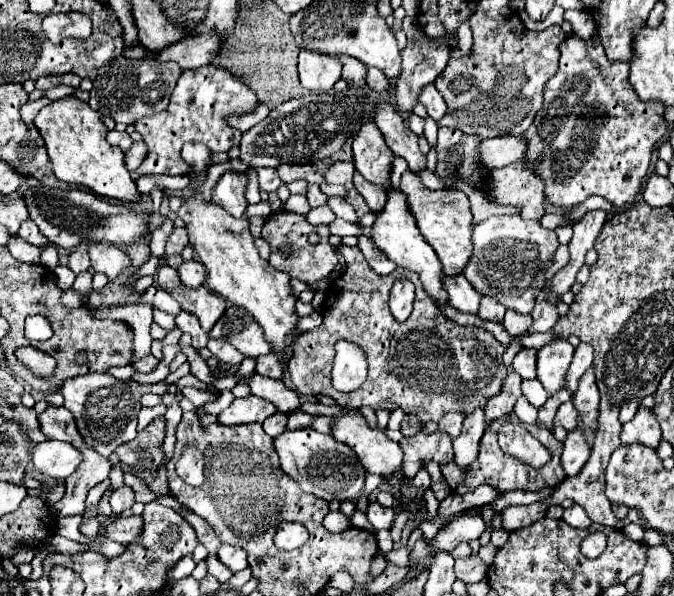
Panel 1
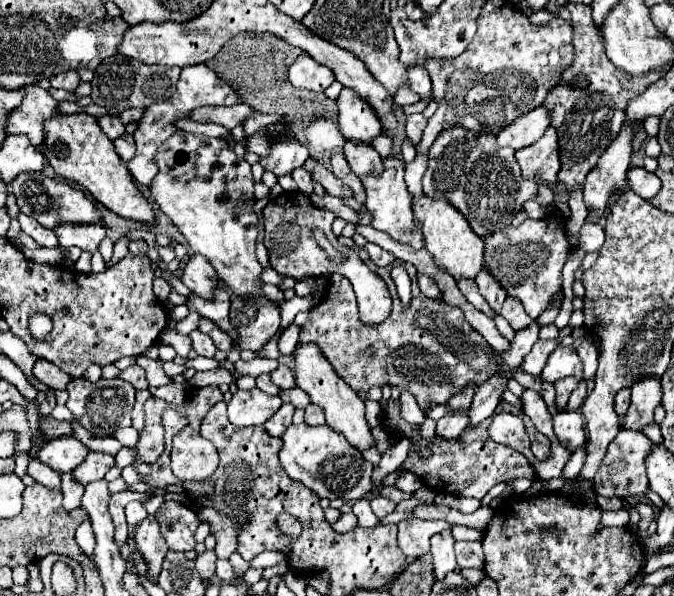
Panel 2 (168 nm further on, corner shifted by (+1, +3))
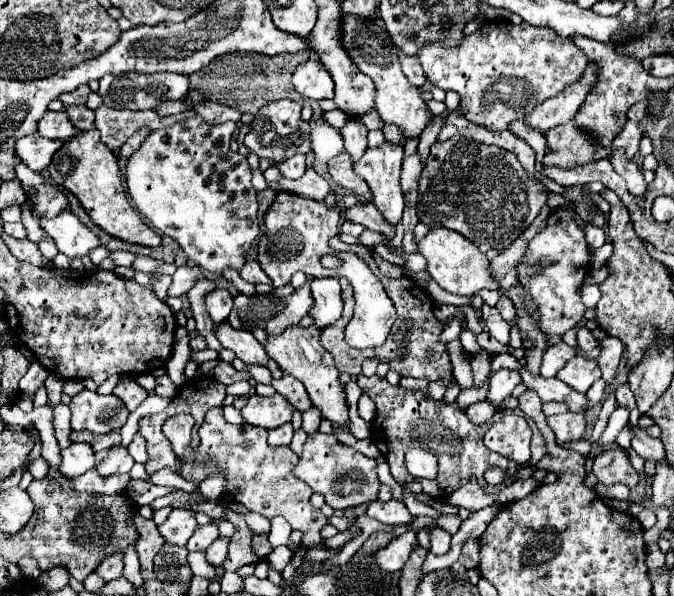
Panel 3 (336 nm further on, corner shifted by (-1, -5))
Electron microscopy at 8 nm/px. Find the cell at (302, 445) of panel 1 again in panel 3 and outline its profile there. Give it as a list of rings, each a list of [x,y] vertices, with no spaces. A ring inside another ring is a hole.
[[[321,432],[307,438],[303,456],[293,472],[299,480],[309,484],[313,492],[323,494],[325,502],[335,510],[337,508],[345,510],[349,506],[373,502],[381,486],[377,478],[377,462],[373,458],[367,458],[361,452],[341,444],[333,434],[321,434]]]

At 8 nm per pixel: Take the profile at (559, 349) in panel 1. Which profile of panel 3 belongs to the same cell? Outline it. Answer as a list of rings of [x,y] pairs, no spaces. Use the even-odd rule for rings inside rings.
[[[575,356],[575,360],[569,360],[557,374],[559,380],[569,384],[573,390],[585,394],[591,384],[601,378],[601,370],[595,360],[587,360],[583,356]]]

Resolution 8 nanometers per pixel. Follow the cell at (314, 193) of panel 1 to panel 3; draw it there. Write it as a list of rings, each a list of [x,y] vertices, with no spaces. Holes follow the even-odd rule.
[[[295,154],[295,158],[287,158],[287,160],[281,160],[277,162],[277,168],[279,172],[285,176],[285,178],[291,178],[291,180],[297,180],[305,174],[305,156],[303,154]]]

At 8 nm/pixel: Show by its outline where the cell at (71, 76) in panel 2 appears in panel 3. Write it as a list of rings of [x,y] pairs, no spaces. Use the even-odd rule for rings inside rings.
[[[85,84],[85,86],[79,86],[75,92],[65,92],[59,100],[61,100],[65,106],[69,106],[69,104],[85,104],[89,92],[91,92],[91,90],[89,90],[89,86]]]

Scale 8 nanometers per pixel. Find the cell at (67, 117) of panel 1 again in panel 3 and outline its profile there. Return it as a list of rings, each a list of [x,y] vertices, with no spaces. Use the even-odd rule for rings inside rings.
[[[97,130],[81,132],[75,138],[71,138],[69,142],[65,142],[65,146],[59,152],[55,152],[55,156],[49,164],[49,174],[51,174],[53,182],[57,182],[59,186],[63,186],[65,190],[69,190],[71,194],[77,196],[79,204],[85,208],[85,212],[93,220],[93,224],[99,226],[101,230],[105,230],[109,236],[119,238],[129,244],[141,244],[141,246],[149,246],[149,248],[155,248],[161,244],[161,236],[157,232],[153,232],[141,220],[141,216],[133,210],[133,206],[125,194],[123,182],[121,182],[117,156],[101,142]]]

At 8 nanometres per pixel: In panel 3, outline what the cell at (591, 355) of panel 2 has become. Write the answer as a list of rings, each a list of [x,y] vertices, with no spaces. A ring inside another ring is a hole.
[[[581,326],[581,328],[577,330],[577,344],[583,348],[583,352],[589,352],[589,350],[593,350],[599,342],[593,338],[593,334],[591,334],[585,326]]]

